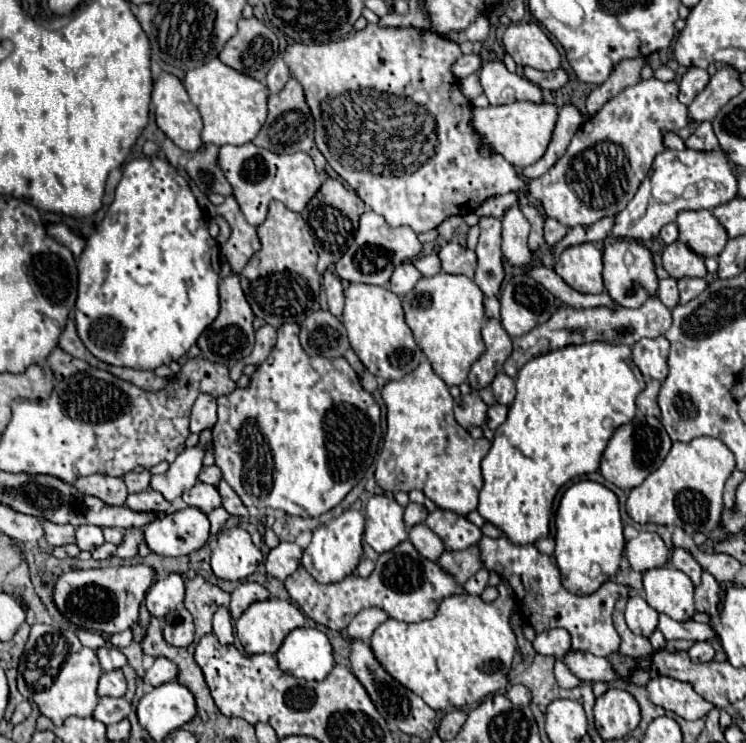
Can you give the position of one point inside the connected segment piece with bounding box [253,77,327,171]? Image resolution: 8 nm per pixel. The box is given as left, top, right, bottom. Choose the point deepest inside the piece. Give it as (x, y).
(289, 128)

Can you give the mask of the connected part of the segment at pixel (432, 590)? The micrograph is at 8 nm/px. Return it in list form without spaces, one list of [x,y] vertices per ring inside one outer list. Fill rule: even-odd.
[[[403,541],[389,553],[379,555],[377,567],[367,579],[351,575],[341,583],[323,585],[317,583],[301,565],[291,577],[285,579],[285,587],[309,619],[333,631],[345,629],[363,607],[381,607],[383,611],[387,611],[389,617],[405,623],[433,619],[437,613],[437,605],[445,597],[465,593],[465,589],[457,583],[457,579],[451,573],[445,573],[435,561],[421,557],[409,541]]]

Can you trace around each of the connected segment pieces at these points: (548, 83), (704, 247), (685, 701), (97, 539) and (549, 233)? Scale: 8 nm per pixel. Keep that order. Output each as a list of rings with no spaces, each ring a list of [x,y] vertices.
[[[525,67],[523,75],[529,81],[533,81],[535,85],[539,85],[541,89],[551,89],[551,91],[555,91],[555,89],[559,89],[567,83],[567,73],[563,69],[555,69],[555,71],[545,73],[545,71],[539,71],[539,69],[533,69],[533,67]]]
[[[681,211],[677,215],[679,241],[687,243],[697,255],[717,257],[727,243],[725,227],[713,217],[711,211]]]
[[[655,677],[647,683],[649,697],[655,705],[663,707],[665,711],[673,711],[675,715],[695,721],[709,713],[713,707],[709,701],[705,701],[701,695],[695,693],[695,689],[689,683],[681,683],[669,677]]]
[[[97,525],[77,527],[77,545],[79,545],[79,549],[93,551],[103,543],[105,543],[105,539],[103,539],[103,529],[101,527],[97,527]]]
[[[547,219],[545,221],[545,241],[547,241],[547,245],[555,245],[555,243],[559,243],[563,237],[565,237],[565,233],[567,233],[567,227],[565,225],[561,225],[557,219]]]

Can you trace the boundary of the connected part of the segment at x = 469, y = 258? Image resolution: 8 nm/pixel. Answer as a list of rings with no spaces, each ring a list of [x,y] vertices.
[[[447,243],[445,247],[441,247],[439,257],[441,257],[445,273],[465,275],[465,277],[473,279],[475,265],[477,265],[475,251],[469,251],[467,247],[461,247],[459,243]]]

